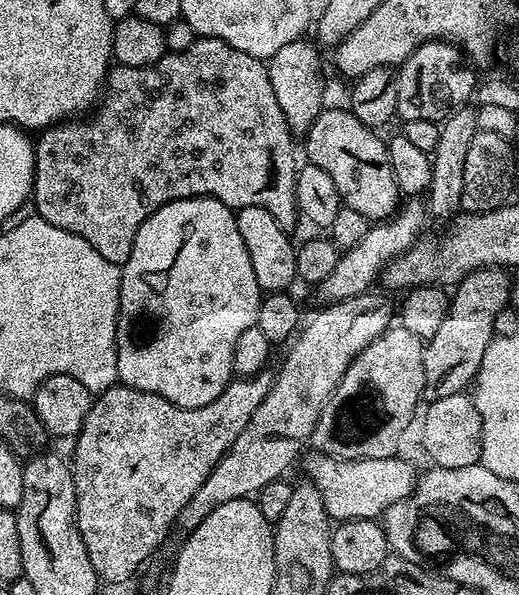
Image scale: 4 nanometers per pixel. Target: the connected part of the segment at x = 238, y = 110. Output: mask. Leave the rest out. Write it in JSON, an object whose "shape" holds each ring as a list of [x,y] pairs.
{"shape":[[[199,37],[193,43],[193,47],[189,47],[189,51],[168,52],[157,63],[153,63],[149,67],[125,67],[116,64],[108,72],[101,100],[90,117],[91,121],[68,119],[49,129],[44,129],[38,134],[35,141],[33,205],[35,201],[34,212],[38,216],[53,223],[53,227],[61,227],[73,235],[81,235],[81,239],[85,239],[94,249],[101,251],[101,255],[105,255],[105,259],[109,259],[109,263],[120,267],[126,263],[129,259],[129,251],[133,247],[133,239],[137,235],[141,223],[145,223],[145,219],[149,219],[149,215],[153,215],[153,211],[174,201],[190,197],[216,197],[218,201],[236,211],[245,207],[265,207],[265,211],[269,211],[269,215],[273,215],[273,219],[277,219],[277,223],[281,223],[281,227],[288,235],[294,234],[295,224],[300,224],[301,216],[298,209],[295,208],[295,174],[297,172],[293,143],[295,141],[289,123],[286,122],[285,115],[282,114],[280,104],[277,103],[277,98],[273,95],[267,66],[260,58],[245,55],[245,51],[237,51],[237,47],[229,47],[229,43],[216,37]]]}

